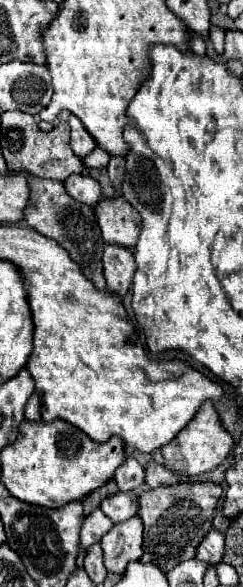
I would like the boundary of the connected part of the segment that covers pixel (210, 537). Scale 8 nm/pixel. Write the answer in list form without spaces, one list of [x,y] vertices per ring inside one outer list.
[[[211,529],[205,535],[205,539],[201,541],[201,545],[197,547],[195,557],[201,559],[201,561],[207,561],[211,565],[217,565],[221,561],[221,557],[223,557],[223,547],[225,547],[223,533],[217,531],[217,529]]]

